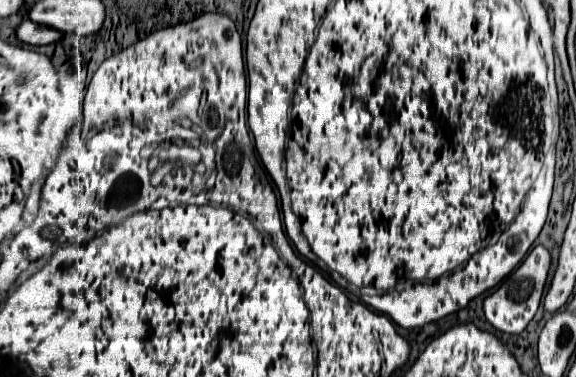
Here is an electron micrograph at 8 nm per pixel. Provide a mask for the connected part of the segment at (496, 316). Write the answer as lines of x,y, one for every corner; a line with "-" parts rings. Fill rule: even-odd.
536,246
522,260
522,264
514,272
510,272
492,294
488,294
484,298
484,316
486,316
486,320
500,332
520,334
528,326
528,322
534,318
534,314
538,310
548,270
550,270
550,254
548,254
548,250
544,246

